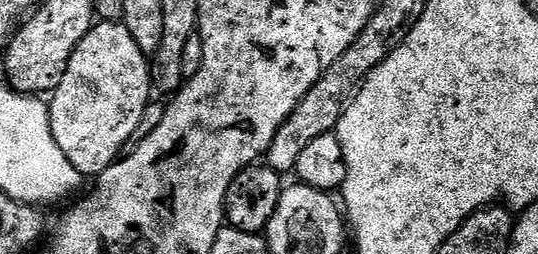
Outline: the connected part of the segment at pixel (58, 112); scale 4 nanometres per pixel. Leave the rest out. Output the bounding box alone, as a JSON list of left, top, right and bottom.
[49,22,153,178]

